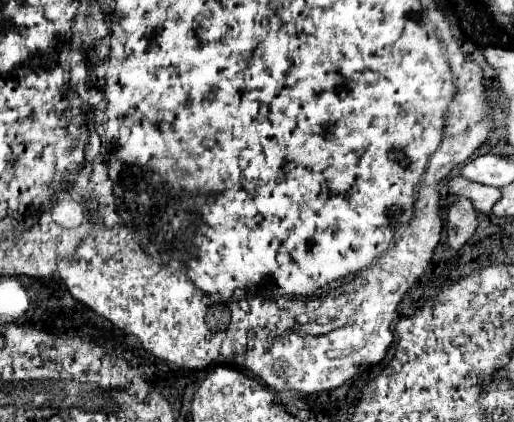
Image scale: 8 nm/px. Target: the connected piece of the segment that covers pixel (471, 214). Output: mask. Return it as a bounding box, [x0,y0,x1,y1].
[447,197,477,251]

